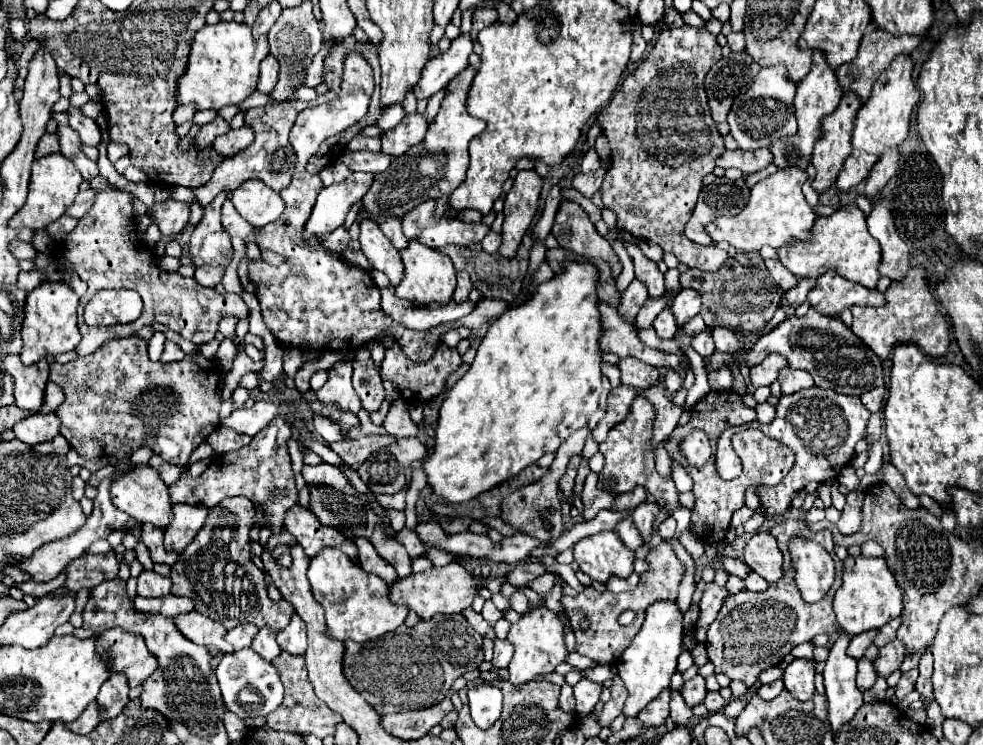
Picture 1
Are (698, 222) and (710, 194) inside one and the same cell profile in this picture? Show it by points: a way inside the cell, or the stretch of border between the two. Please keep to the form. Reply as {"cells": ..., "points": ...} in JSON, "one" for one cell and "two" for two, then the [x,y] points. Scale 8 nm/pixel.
{"cells":"one","points":[[711,212]]}

